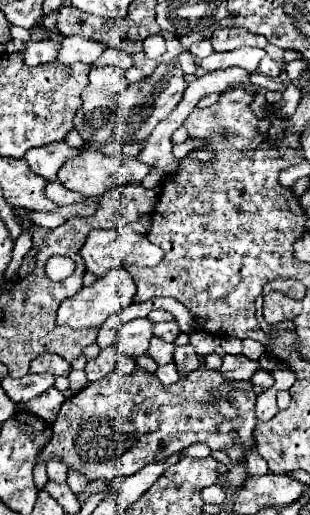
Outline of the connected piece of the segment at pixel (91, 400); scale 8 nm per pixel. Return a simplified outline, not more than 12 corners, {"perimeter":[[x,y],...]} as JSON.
{"perimeter":[[112,370],[62,404],[42,460],[112,482],[198,442],[244,458],[256,394]]}

